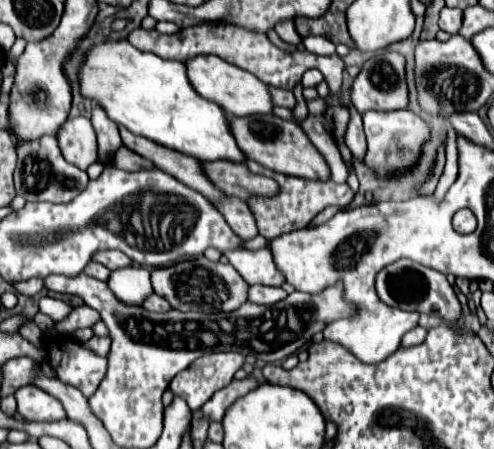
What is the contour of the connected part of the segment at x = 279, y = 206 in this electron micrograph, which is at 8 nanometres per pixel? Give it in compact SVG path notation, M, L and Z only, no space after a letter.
M248 161L246 163L248 169L252 173L260 173L260 175L266 175L266 177L272 177L274 181L278 181L280 185L280 193L274 197L274 199L250 199L248 205L258 221L258 231L260 235L264 235L266 239L274 239L282 233L288 233L288 231L294 231L294 229L304 229L322 209L330 207L330 205L336 205L336 207L346 207L352 203L354 199L354 191L348 187L348 185L338 185L338 183L332 183L330 181L310 181L310 179L300 179L300 177L290 177L290 175L282 175L282 173L276 173L276 171L270 171L262 165L258 165L256 161Z

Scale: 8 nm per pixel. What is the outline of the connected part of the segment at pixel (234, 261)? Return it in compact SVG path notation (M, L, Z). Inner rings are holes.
M232 249L232 251L224 251L222 253L228 263L242 275L242 279L248 285L282 285L284 277L282 273L276 269L274 261L272 261L272 253L268 249L258 249L258 251L250 251L250 249Z

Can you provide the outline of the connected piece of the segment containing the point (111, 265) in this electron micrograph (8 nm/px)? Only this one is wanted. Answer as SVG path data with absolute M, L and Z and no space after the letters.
M100 251L98 255L94 255L94 261L102 263L110 271L122 269L122 267L132 267L134 265L132 259L126 259L126 255L122 251Z

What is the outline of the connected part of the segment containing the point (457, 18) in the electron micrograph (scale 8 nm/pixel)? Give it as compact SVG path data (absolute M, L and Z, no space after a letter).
M444 7L440 11L438 25L440 25L442 31L454 35L460 29L460 25L462 25L462 11L460 9L452 9L452 7Z

